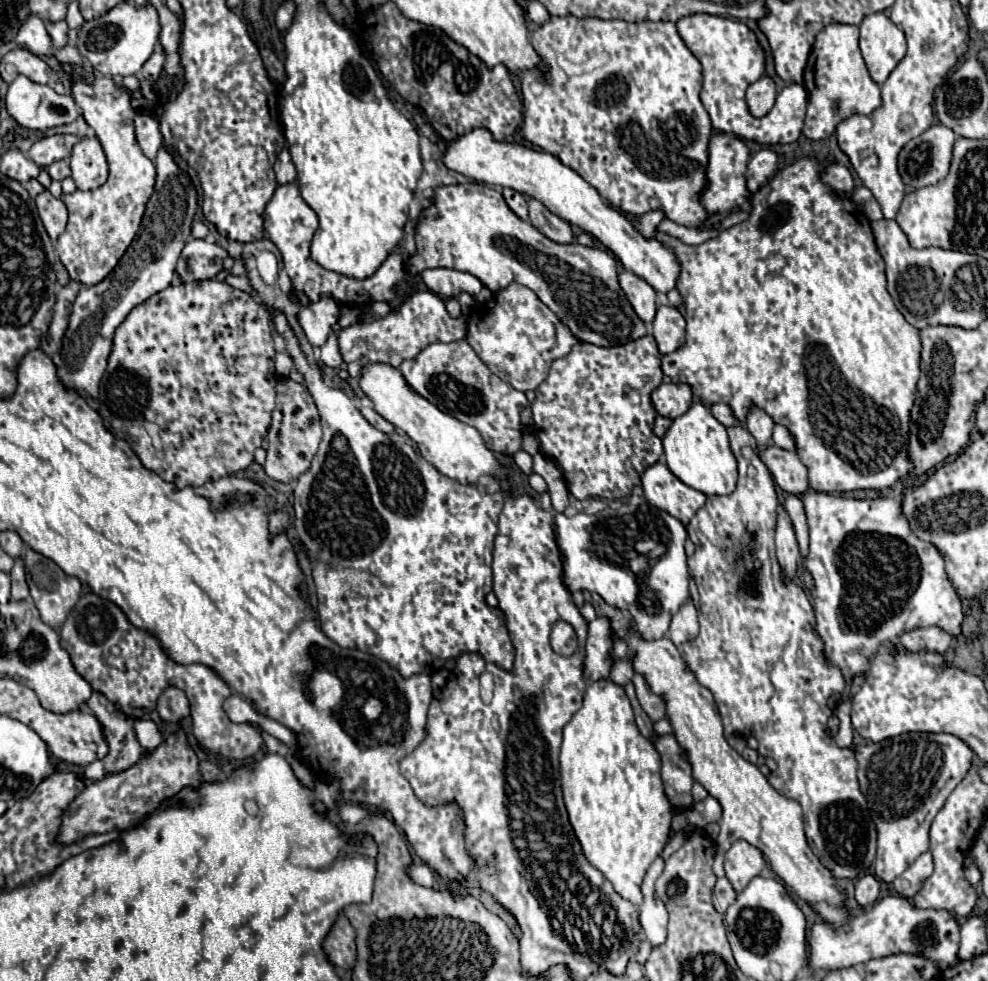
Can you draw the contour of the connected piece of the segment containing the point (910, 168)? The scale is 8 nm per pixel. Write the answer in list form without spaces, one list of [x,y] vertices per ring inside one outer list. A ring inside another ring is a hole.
[[[935,124],[921,136],[909,140],[899,152],[899,174],[903,182],[911,188],[923,188],[945,178],[955,138],[949,128]]]

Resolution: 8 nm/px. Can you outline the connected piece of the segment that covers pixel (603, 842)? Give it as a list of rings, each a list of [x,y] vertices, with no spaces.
[[[611,680],[591,682],[587,686],[583,706],[563,728],[563,744],[560,748],[560,781],[569,822],[583,848],[585,858],[613,884],[615,892],[633,902],[641,904],[641,882],[651,862],[661,854],[669,840],[671,828],[671,804],[661,784],[661,760],[653,744],[637,730],[631,704],[621,686]]]

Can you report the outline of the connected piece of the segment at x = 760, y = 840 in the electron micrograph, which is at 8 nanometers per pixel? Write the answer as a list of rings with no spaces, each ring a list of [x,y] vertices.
[[[597,594],[593,596],[593,604],[597,606],[597,614],[609,618],[613,638],[625,638],[633,670],[641,674],[647,680],[649,688],[663,700],[665,714],[673,726],[675,738],[693,766],[693,778],[721,804],[721,834],[717,838],[719,852],[727,852],[737,838],[747,840],[749,844],[757,846],[765,858],[769,858],[775,874],[785,884],[789,884],[799,898],[813,904],[813,908],[825,918],[827,924],[843,926],[847,922],[847,912],[843,912],[843,888],[811,852],[803,832],[801,806],[773,790],[759,768],[747,762],[735,748],[729,746],[723,736],[721,716],[717,714],[713,694],[705,686],[701,686],[697,678],[693,678],[691,670],[685,670],[685,662],[681,662],[677,646],[669,642],[669,638],[641,638],[641,634],[637,634],[633,618],[625,618],[621,610],[605,604],[605,600]]]

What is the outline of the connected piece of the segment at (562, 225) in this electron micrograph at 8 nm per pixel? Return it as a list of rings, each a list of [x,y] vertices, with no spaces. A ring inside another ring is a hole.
[[[531,198],[529,200],[529,220],[531,224],[541,232],[545,234],[547,238],[551,238],[553,242],[559,242],[559,244],[569,244],[573,240],[573,232],[571,232],[571,226],[569,222],[561,220],[559,216],[551,214],[539,200]]]

